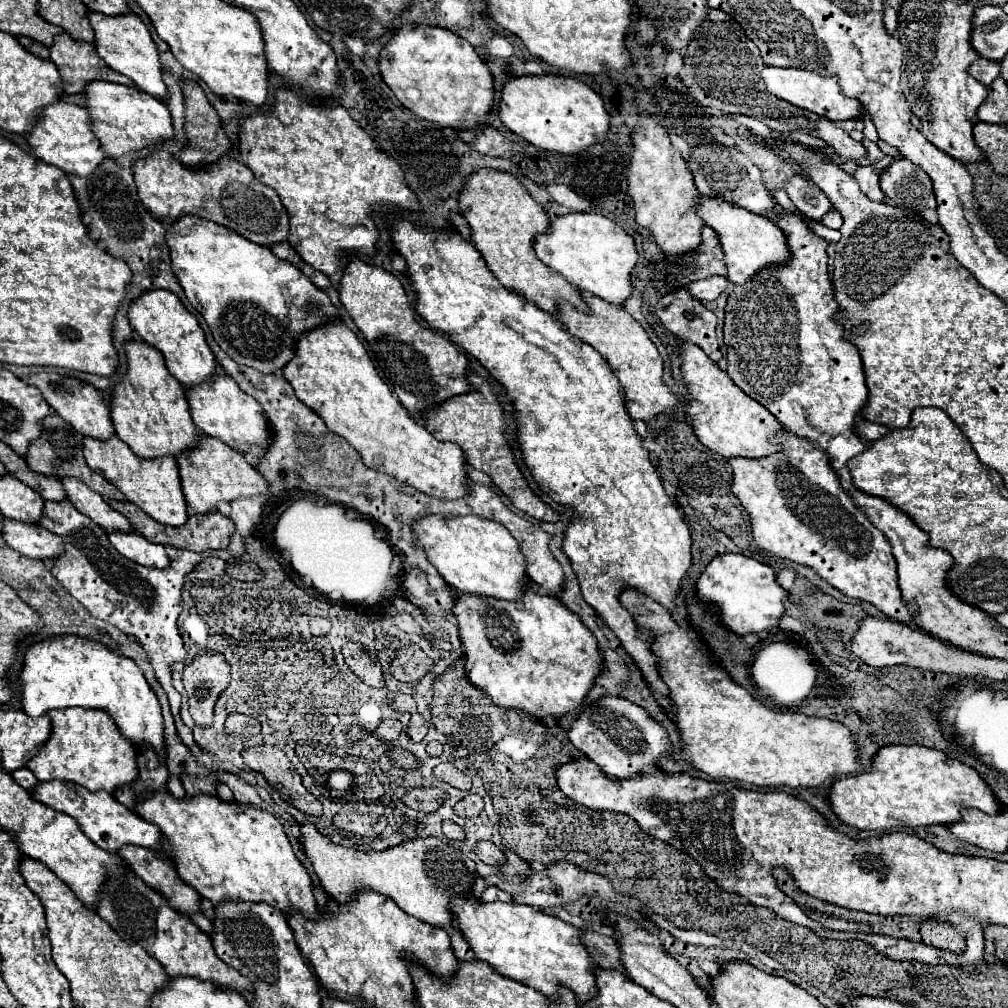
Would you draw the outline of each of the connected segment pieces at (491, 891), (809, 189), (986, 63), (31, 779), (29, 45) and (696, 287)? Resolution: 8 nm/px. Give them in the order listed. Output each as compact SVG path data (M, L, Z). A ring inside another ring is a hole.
M494 886L486 888L484 894L482 894L482 902L496 902L496 900L500 900L500 902L512 902L512 896L506 894L506 892L502 892L500 888L494 888Z
M794 176L786 184L786 192L792 198L792 202L796 204L796 208L802 214L806 214L808 218L820 220L830 210L830 200L826 198L826 194L814 182L802 176Z
M980 58L972 64L972 68L968 68L968 72L980 80L984 86L990 86L994 82L994 78L1000 76L1000 62L996 60L988 60L988 58Z
M20 768L20 770L16 770L16 772L12 774L12 778L14 778L24 790L28 790L28 792L32 792L32 790L38 786L36 776L34 776L28 768Z
M18 36L18 42L20 42L20 44L28 50L28 52L32 52L34 56L40 56L40 58L50 58L50 52L48 52L48 48L46 48L44 44L34 42L34 40L26 38L26 36Z
M710 276L694 282L692 286L688 286L688 290L698 300L716 300L726 290L726 286L728 286L728 280L724 276Z

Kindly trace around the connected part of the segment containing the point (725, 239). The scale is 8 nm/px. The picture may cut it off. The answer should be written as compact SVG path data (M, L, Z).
M700 198L698 212L706 222L706 226L714 228L716 234L720 236L724 248L724 262L728 264L728 280L732 284L746 284L762 268L770 264L778 264L778 266L788 264L792 260L788 238L772 220L764 216L756 216L752 212L744 212L724 200L708 200L708 198Z

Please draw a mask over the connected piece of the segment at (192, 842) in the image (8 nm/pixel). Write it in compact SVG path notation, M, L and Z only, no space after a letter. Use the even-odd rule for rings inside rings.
M156 792L156 796L146 796L144 802L140 800L140 808L136 808L136 812L144 820L162 828L168 840L166 852L174 858L178 876L214 906L224 902L264 902L272 908L278 908L286 918L292 912L300 912L306 920L318 918L320 906L312 892L312 878L296 858L282 824L270 812L258 810L254 806L244 808L238 804L228 804L212 796L176 800L170 792Z

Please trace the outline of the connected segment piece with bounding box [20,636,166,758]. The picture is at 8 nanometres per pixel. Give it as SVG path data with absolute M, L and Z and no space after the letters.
M64 636L30 646L20 678L22 706L30 718L40 718L44 712L72 706L104 710L112 716L124 738L136 746L148 746L160 758L166 758L164 720L158 698L142 670L130 658L110 652L98 642Z

